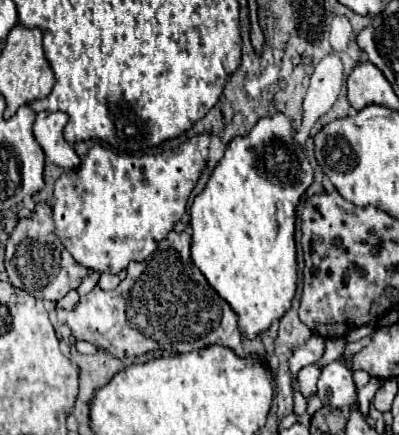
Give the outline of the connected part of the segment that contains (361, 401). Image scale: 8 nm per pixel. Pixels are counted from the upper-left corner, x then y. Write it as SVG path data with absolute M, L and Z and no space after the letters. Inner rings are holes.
M372 378L364 388L360 388L360 390L358 390L358 394L356 394L356 402L348 408L348 412L350 412L352 408L358 408L364 416L368 416L368 412L370 412L370 398L376 394L378 386L380 386L380 384L378 384L378 380L374 380L374 378Z

